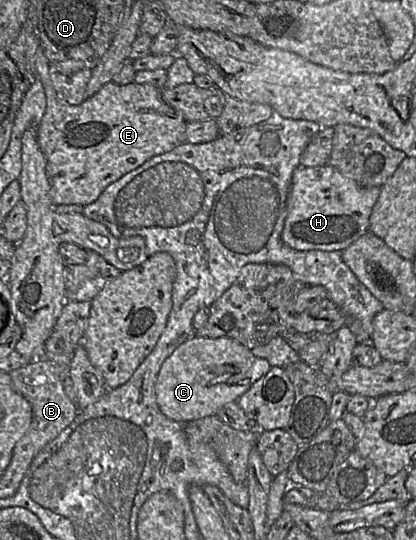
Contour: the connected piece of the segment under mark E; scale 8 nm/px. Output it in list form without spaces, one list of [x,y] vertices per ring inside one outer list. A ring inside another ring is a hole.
[[[41,46],[35,55],[35,70],[46,94],[46,110],[36,127],[39,148],[46,159],[53,205],[86,206],[98,199],[111,183],[135,170],[147,160],[167,153],[186,142],[186,124],[182,115],[162,99],[162,90],[150,84],[118,85],[109,82],[79,105],[60,100],[51,81],[50,61]]]

